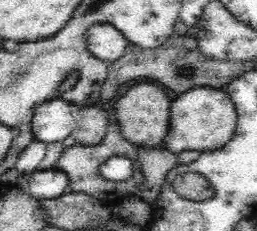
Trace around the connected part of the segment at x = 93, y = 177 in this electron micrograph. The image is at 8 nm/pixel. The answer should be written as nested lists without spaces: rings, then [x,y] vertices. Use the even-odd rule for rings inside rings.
[[[116,123],[113,125],[110,124],[102,143],[96,145],[96,147],[84,147],[80,144],[76,144],[74,147],[70,147],[70,149],[65,149],[60,161],[56,163],[55,169],[64,172],[68,176],[72,192],[81,192],[100,200],[103,204],[113,205],[122,201],[124,198],[137,195],[146,183],[140,163],[138,162],[139,148],[140,147],[124,139]],[[114,156],[124,156],[131,160],[133,167],[130,179],[125,179],[124,181],[110,181],[109,179],[101,177],[99,174],[100,167],[102,167],[110,157]]]

